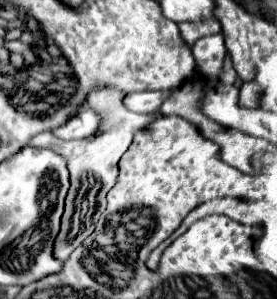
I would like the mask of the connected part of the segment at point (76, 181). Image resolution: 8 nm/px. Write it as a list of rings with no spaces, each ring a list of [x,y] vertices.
[[[107,90],[95,92],[89,98],[89,106],[95,106],[95,110],[101,114],[101,118],[105,118],[105,122],[101,122],[97,132],[93,136],[85,138],[85,140],[63,142],[59,138],[53,138],[51,132],[41,132],[31,140],[33,146],[51,148],[53,152],[61,154],[67,160],[67,166],[69,166],[71,188],[69,188],[69,194],[65,198],[65,212],[63,212],[63,218],[61,218],[61,232],[59,232],[57,242],[55,242],[55,256],[63,262],[93,232],[97,218],[105,210],[105,204],[107,204],[105,196],[117,182],[117,172],[119,172],[117,164],[119,164],[121,156],[127,152],[127,148],[133,140],[133,126],[129,126],[129,122],[125,122],[125,118],[121,118],[121,104],[115,104],[115,102],[117,102],[115,94],[107,92]]]

